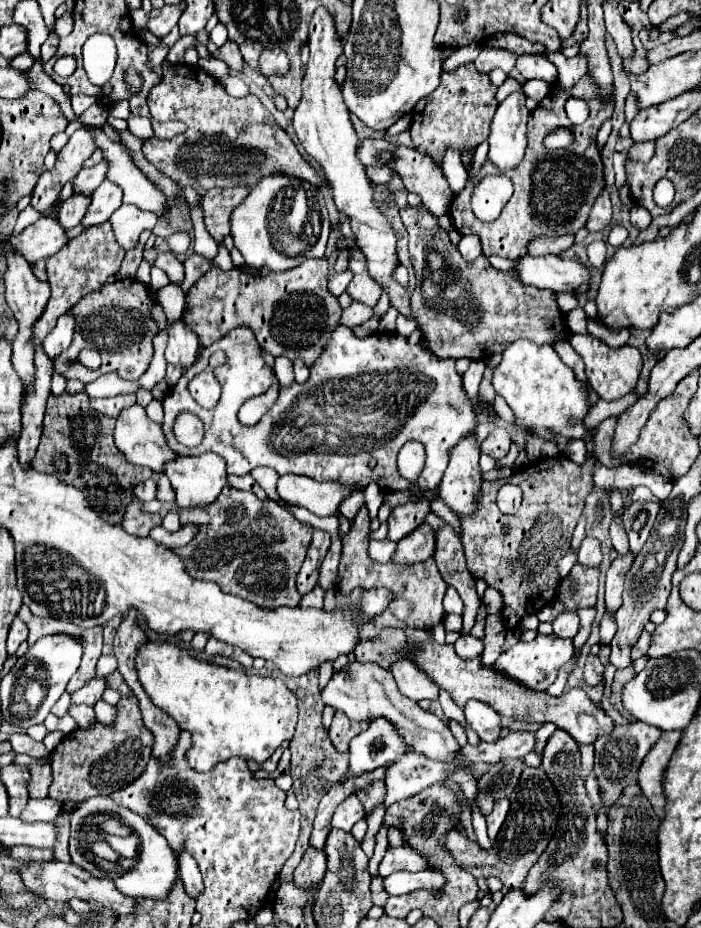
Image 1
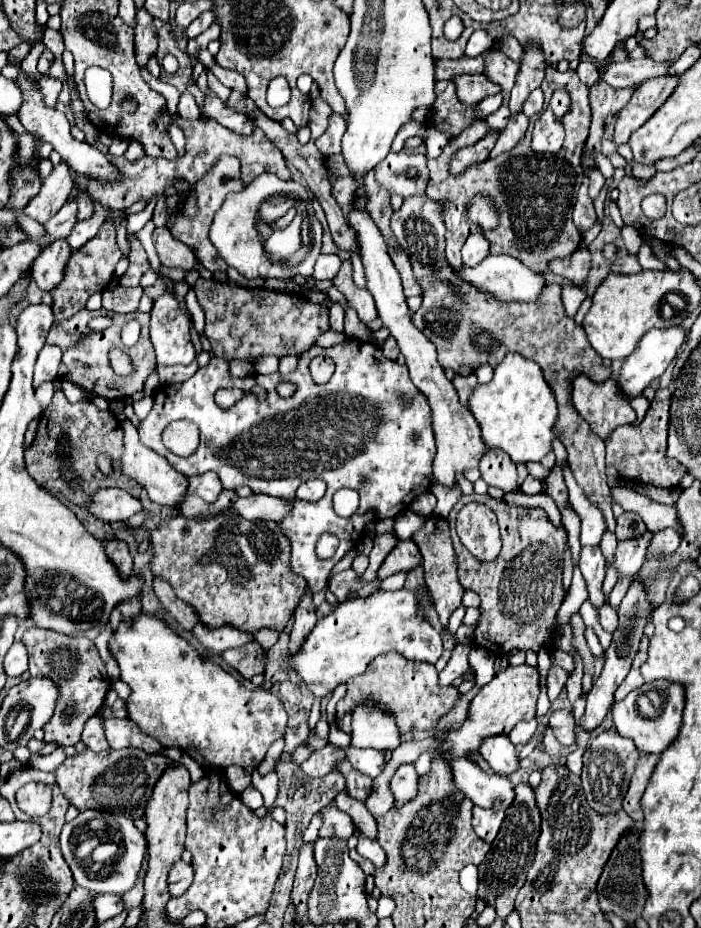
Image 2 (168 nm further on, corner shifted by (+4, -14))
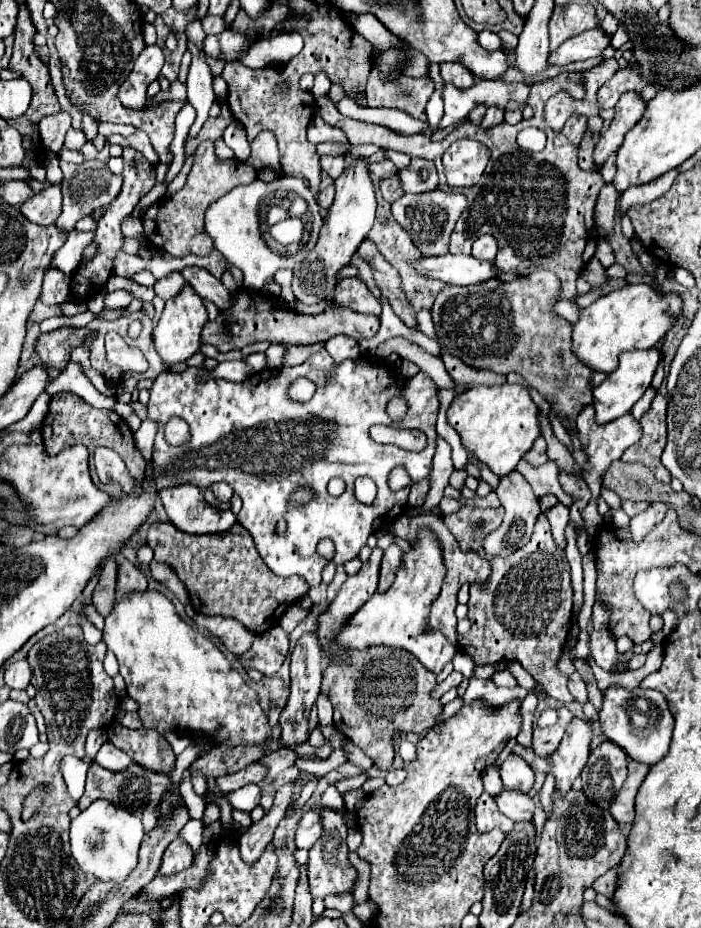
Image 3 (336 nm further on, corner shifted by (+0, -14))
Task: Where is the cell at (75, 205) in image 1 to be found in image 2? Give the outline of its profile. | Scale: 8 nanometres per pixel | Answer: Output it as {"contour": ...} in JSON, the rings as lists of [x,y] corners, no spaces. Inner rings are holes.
{"contour":[[[57,239],[57,243],[53,243],[41,251],[41,255],[35,259],[33,269],[31,269],[31,275],[37,281],[39,289],[51,291],[61,281],[69,255],[71,255],[71,251],[69,251],[67,239]]]}

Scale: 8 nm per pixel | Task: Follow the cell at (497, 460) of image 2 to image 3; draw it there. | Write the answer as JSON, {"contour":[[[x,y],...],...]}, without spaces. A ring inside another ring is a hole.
{"contour":[[[515,471],[501,479],[501,483],[497,487],[497,497],[505,509],[505,517],[503,517],[503,523],[499,525],[499,529],[491,531],[483,539],[483,551],[487,555],[495,555],[495,557],[509,557],[509,555],[513,555],[513,551],[517,551],[517,549],[525,547],[525,543],[529,543],[535,521],[539,517],[539,499],[535,497],[531,485],[523,479],[523,475],[519,475]]]}

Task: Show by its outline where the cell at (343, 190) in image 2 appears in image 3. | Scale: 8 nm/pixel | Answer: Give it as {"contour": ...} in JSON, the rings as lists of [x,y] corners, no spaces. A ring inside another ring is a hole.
{"contour":[[[329,185],[327,189],[323,189],[323,191],[319,193],[319,197],[317,197],[317,203],[319,203],[321,211],[329,209],[329,205],[333,203],[333,197],[335,197],[335,187],[333,187],[333,185]]]}

